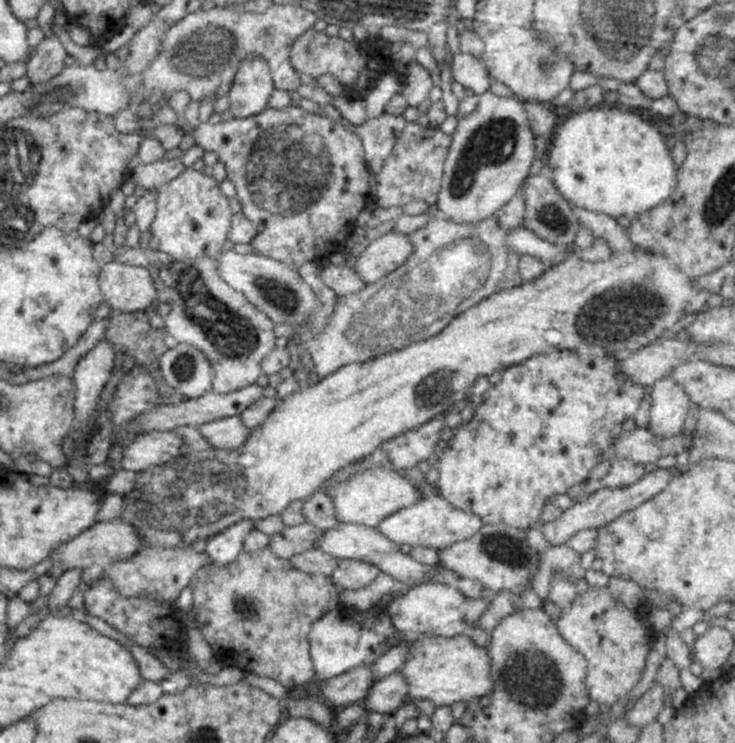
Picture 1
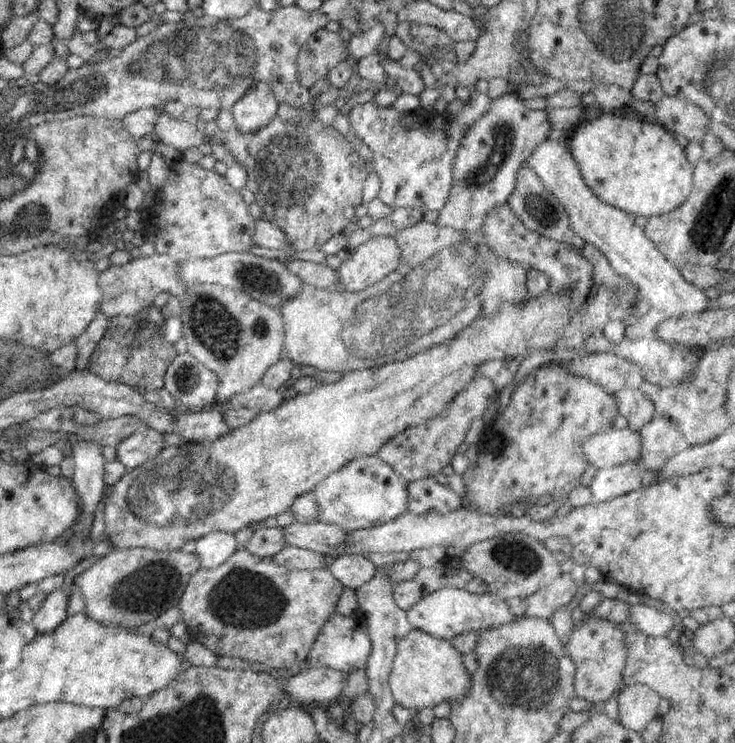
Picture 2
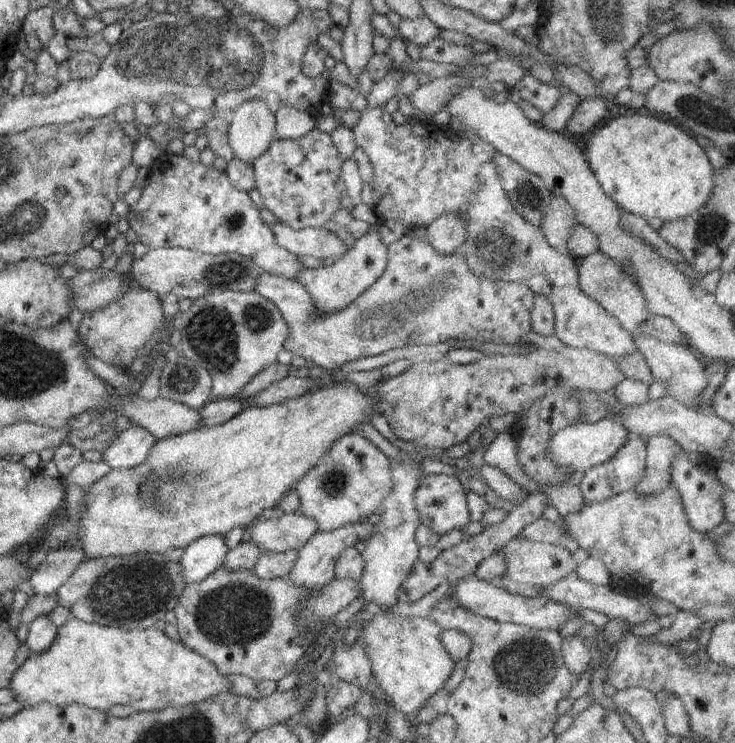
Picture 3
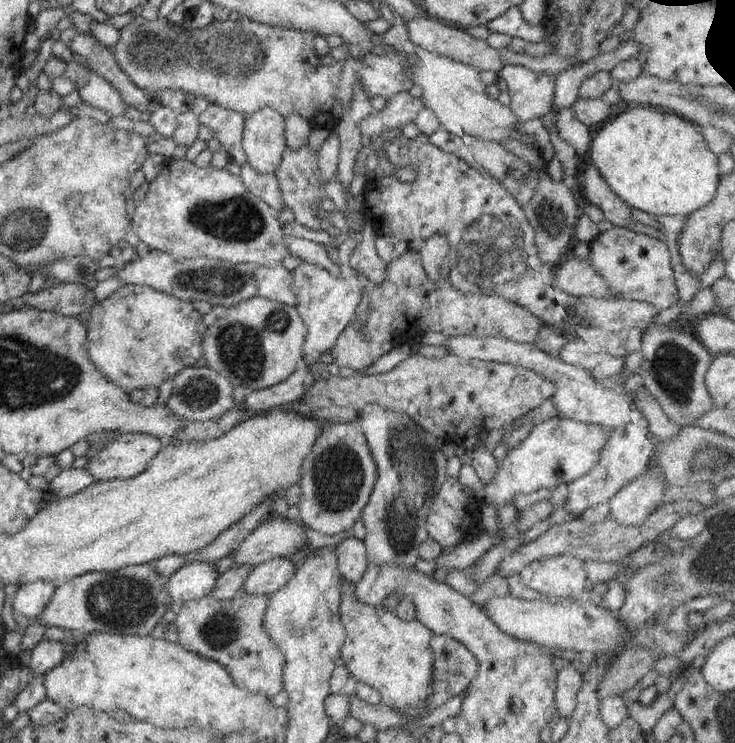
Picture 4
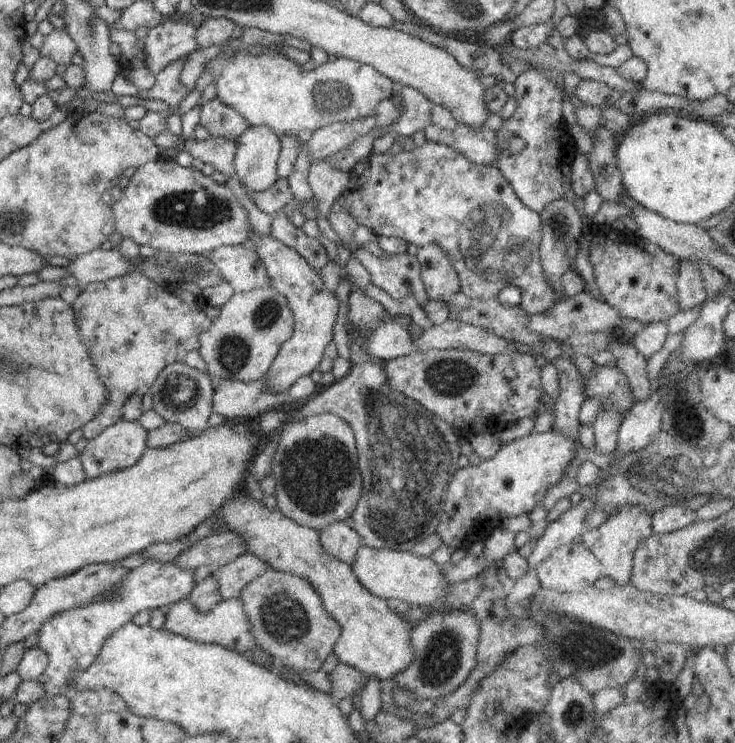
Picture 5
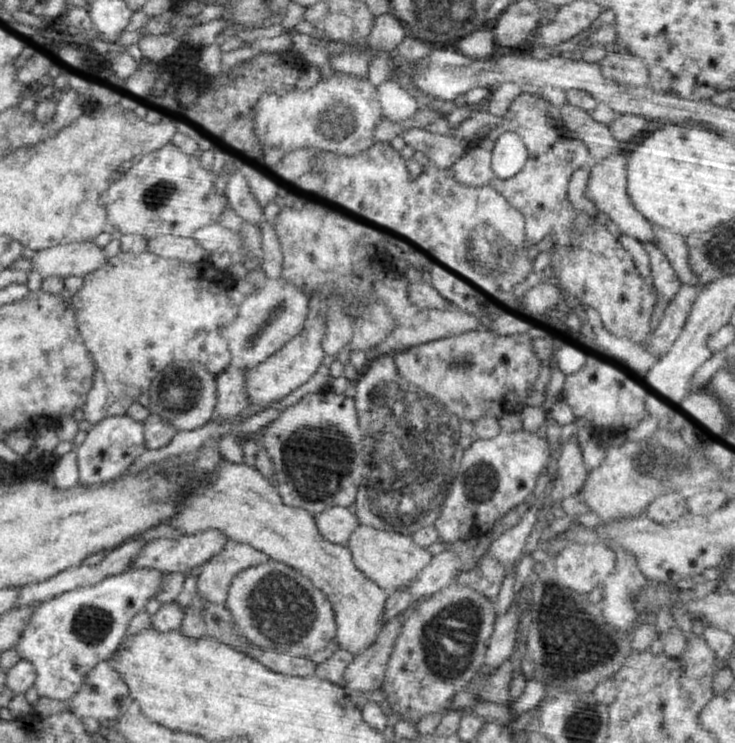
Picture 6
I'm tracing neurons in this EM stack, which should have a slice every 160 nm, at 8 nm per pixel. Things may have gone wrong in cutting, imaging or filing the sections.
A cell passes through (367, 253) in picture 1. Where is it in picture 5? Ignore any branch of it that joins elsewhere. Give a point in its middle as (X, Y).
(315, 308)

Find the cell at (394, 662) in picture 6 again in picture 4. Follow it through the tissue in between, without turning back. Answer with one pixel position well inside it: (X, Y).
(455, 667)

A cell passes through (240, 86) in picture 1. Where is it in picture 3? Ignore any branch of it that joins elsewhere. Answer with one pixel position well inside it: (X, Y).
(253, 126)

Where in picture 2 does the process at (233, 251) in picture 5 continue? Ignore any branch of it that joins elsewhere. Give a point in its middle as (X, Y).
(444, 279)

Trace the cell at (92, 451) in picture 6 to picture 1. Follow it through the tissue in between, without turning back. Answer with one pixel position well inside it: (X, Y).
(151, 449)

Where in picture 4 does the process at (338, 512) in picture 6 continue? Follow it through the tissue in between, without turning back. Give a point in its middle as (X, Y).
(352, 556)

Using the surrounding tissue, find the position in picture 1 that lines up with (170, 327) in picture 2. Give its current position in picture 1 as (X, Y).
(163, 325)

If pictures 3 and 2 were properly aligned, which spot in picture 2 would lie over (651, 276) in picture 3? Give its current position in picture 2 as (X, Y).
(649, 276)

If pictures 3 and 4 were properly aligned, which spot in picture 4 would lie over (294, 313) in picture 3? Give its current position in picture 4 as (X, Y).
(309, 318)

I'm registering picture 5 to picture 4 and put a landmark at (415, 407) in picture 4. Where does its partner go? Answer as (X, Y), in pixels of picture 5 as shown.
(419, 405)

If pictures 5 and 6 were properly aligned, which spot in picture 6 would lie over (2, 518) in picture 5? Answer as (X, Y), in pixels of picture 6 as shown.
(4, 515)

